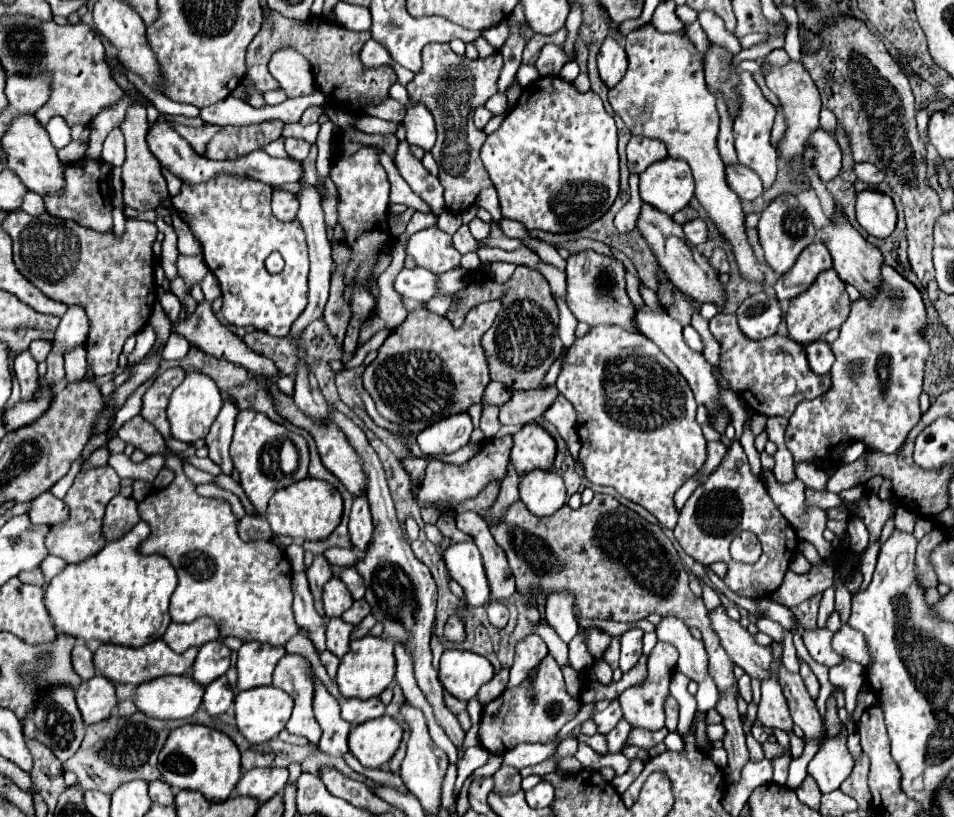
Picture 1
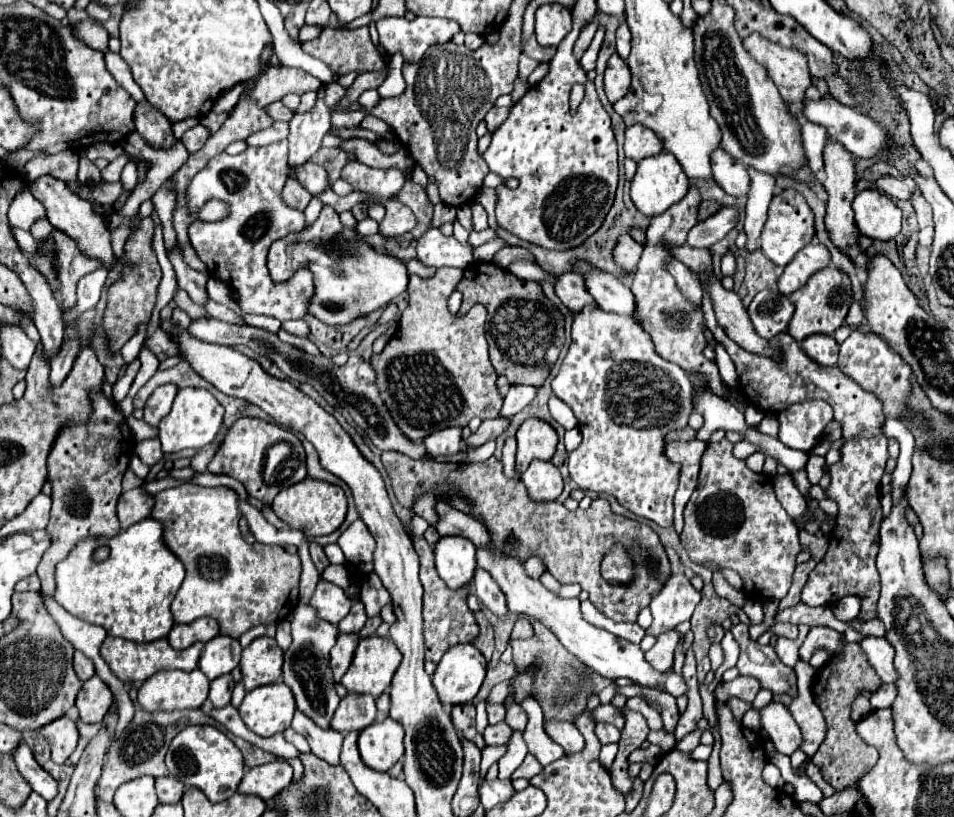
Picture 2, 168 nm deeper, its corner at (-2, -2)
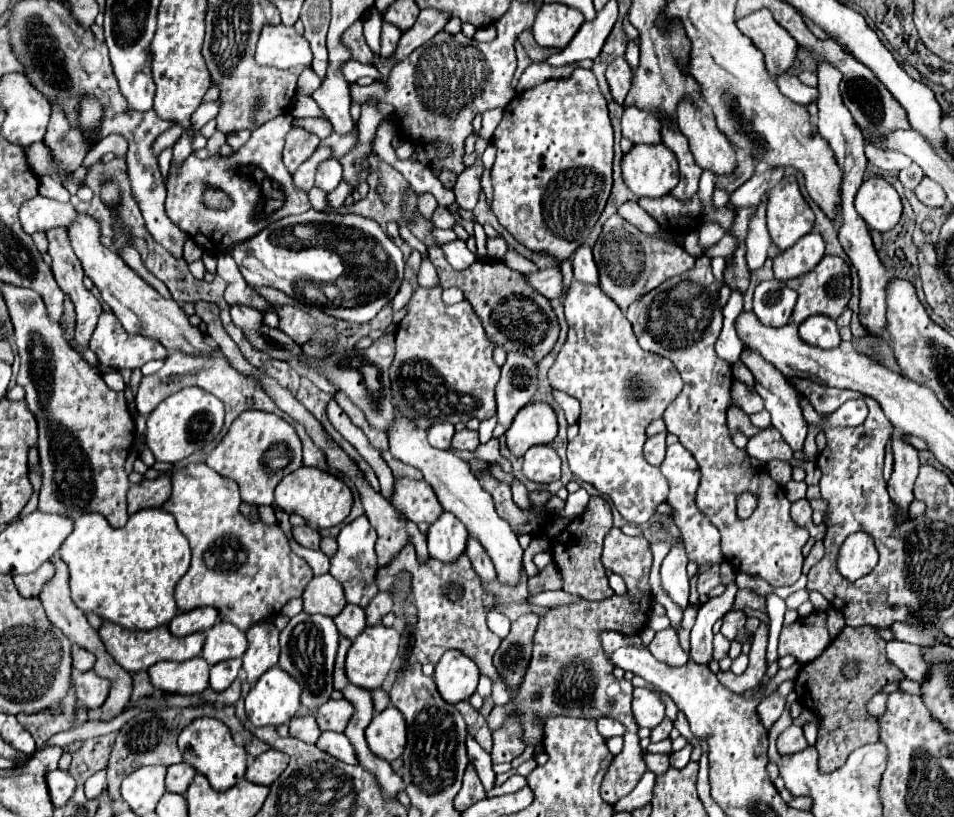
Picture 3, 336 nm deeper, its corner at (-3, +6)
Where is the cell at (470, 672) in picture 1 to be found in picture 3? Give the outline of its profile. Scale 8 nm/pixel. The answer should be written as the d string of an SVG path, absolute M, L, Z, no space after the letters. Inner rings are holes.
M448 650L446 656L440 658L434 672L434 682L440 696L448 704L458 704L468 700L478 686L478 666L458 650Z

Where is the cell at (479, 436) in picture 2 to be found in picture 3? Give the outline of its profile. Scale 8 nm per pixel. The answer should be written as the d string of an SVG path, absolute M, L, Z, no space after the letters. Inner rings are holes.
M468 428L462 432L456 432L450 444L450 448L454 450L476 450L476 446L478 446L478 432Z

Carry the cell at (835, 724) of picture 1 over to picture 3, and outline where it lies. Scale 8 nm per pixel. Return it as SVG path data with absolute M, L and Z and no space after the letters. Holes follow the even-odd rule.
M844 626L822 656L800 668L794 680L794 692L798 694L798 702L820 718L816 740L820 772L834 772L838 766L842 766L842 762L846 762L850 750L880 740L878 720L868 714L866 704L886 684L900 680L904 680L902 670L886 662L886 640L872 626ZM850 660L858 662L860 672L858 678L846 682L846 678L842 678L842 666Z

